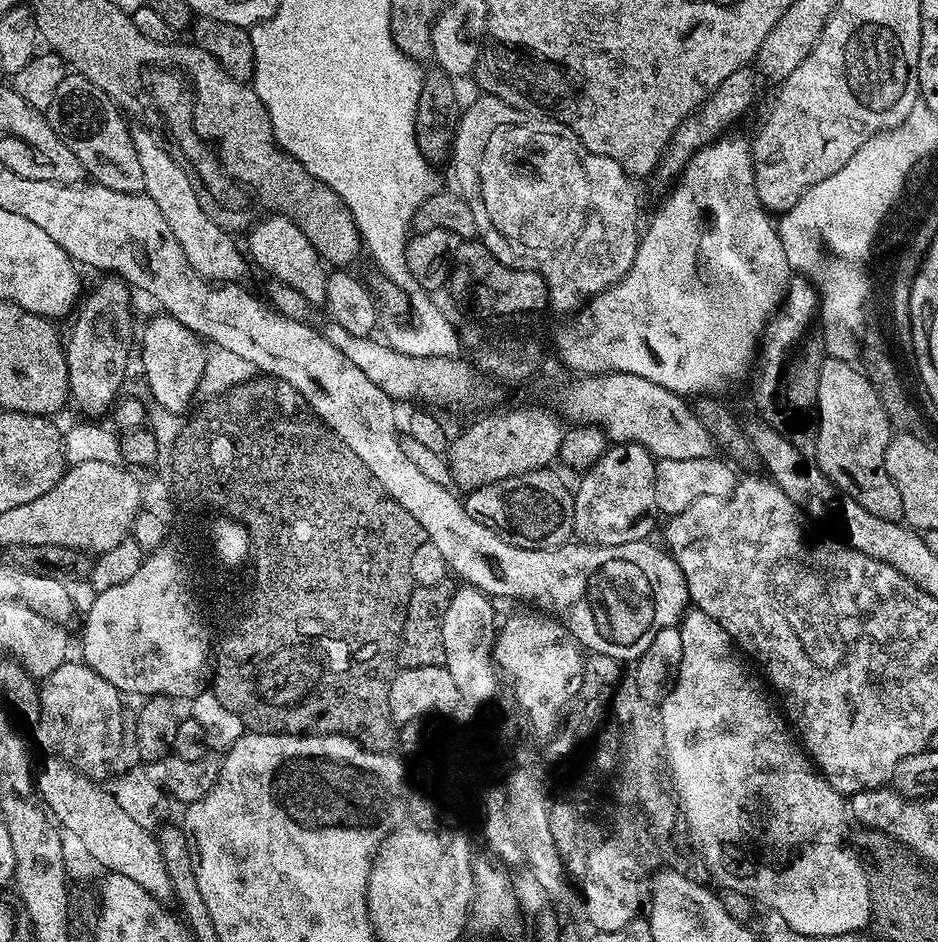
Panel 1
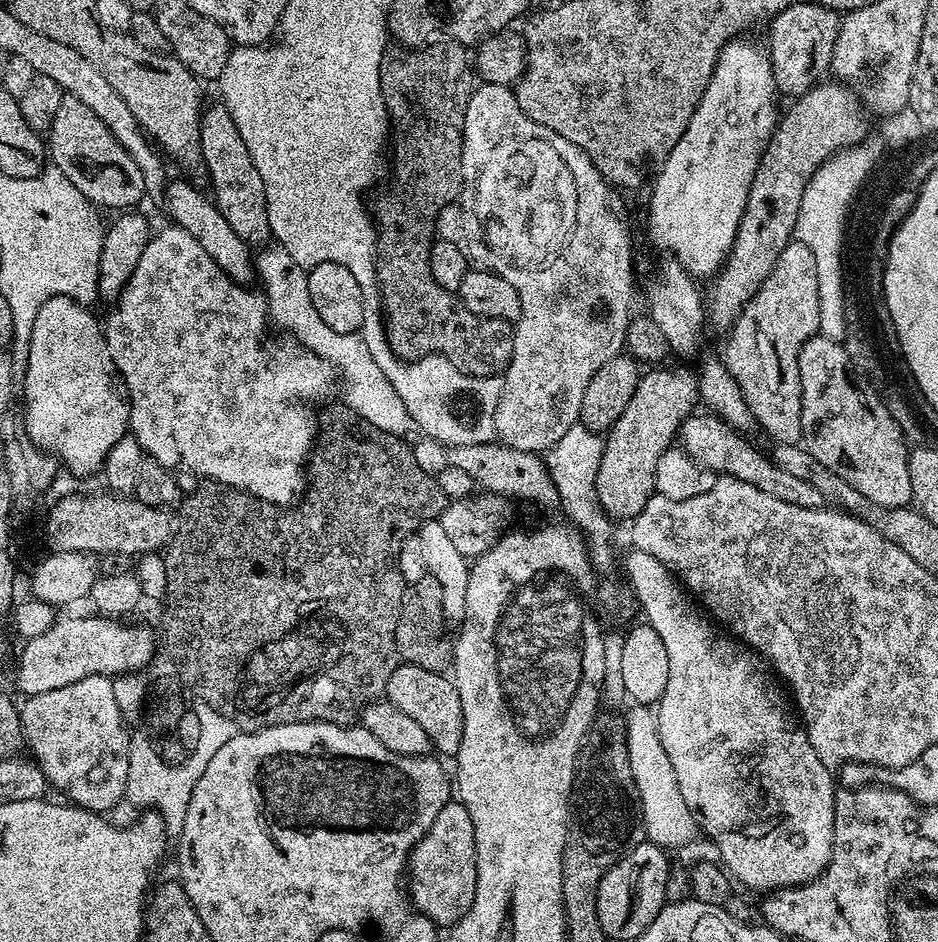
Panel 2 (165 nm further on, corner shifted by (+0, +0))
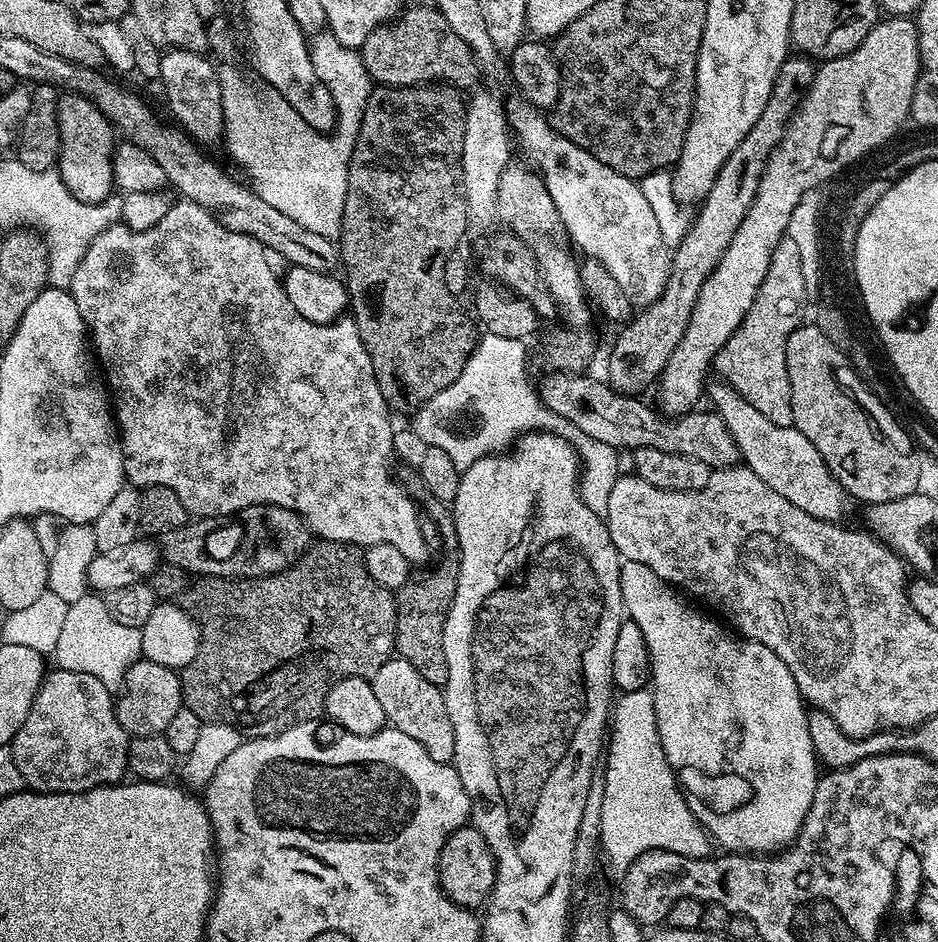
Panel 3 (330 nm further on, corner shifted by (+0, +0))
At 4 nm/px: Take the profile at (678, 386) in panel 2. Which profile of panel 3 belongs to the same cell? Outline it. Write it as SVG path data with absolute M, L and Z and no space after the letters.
M893 16L891 18L881 19L870 30L870 34L866 34L866 38L862 38L862 42L854 50L850 50L844 56L835 56L832 60L823 61L817 67L816 76L812 79L812 84L808 88L808 93L804 95L804 101L800 103L799 108L792 115L792 120L788 124L788 129L784 132L784 137L778 142L778 146L770 154L770 158L766 162L766 170L762 174L762 178L758 182L758 194L754 194L754 202L750 202L750 210L746 210L746 218L742 218L742 226L738 226L738 231L734 233L734 238L730 238L730 246L726 246L726 250L722 254L722 258L716 266L714 266L712 272L704 282L702 282L701 289L698 290L698 300L694 302L694 310L690 314L690 322L686 326L686 334L682 334L682 338L678 342L678 346L674 346L674 354L670 354L670 362L666 362L664 371L661 372L658 381L658 389L660 388L660 404L658 408L661 413L667 414L673 418L682 416L686 412L693 411L697 407L696 404L706 392L706 383L704 379L707 378L708 372L710 376L710 369L713 367L718 350L722 350L722 346L726 344L728 339L733 336L738 328L744 321L744 318L750 306L754 304L754 298L758 294L758 290L762 286L762 282L766 278L766 270L770 268L770 262L772 261L772 255L774 250L780 245L781 241L786 238L788 231L788 223L792 219L796 212L796 207L801 202L802 198L808 191L814 191L815 188L821 184L825 184L828 181L835 181L840 171L843 168L848 168L851 164L856 164L864 155L869 152L875 153L876 149L876 134L886 134L886 124L894 124L894 116L901 116L902 114L910 114L902 108L902 106L896 106L894 104L912 104L914 98L914 86L918 82L920 77L920 33L916 26L915 19L906 16Z

